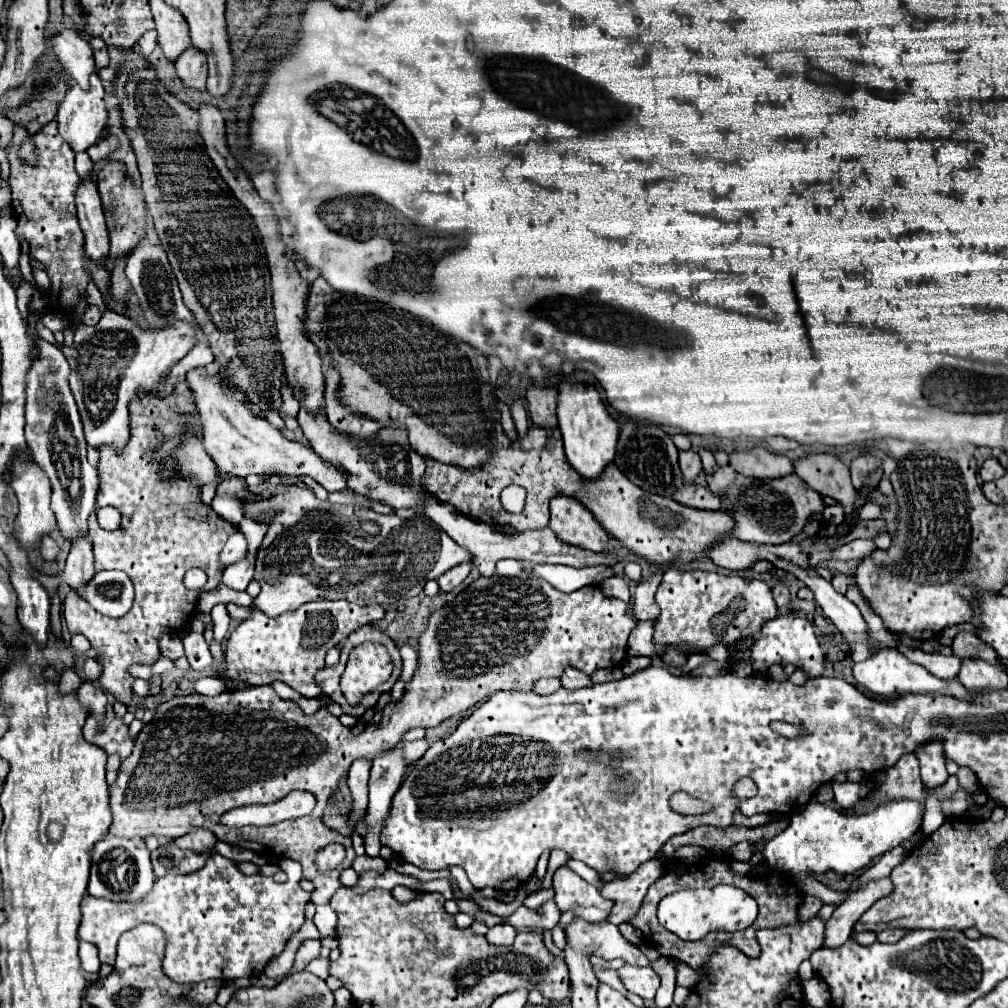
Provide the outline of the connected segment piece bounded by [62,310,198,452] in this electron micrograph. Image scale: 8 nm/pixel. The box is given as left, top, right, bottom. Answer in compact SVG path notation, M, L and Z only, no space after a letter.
M108 310L96 326L82 324L76 330L72 346L62 346L62 352L70 364L68 384L82 416L86 442L92 448L110 444L116 446L118 452L124 450L130 438L128 404L134 392L152 390L160 382L162 372L194 348L196 332L198 326L184 320L174 322L168 328L146 330L130 318Z

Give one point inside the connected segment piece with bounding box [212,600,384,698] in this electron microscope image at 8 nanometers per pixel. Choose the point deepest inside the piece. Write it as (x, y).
(291, 648)

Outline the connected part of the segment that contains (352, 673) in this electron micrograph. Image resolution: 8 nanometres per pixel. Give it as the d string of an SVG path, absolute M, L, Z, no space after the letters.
M364 642L350 652L346 670L340 678L342 694L350 704L358 704L372 688L390 676L390 654L378 642Z

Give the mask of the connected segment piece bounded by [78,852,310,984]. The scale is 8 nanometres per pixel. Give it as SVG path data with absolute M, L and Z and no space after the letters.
M212 852L206 866L192 874L168 874L154 882L150 894L146 894L138 902L112 902L106 898L94 898L90 894L82 900L82 922L78 928L78 936L86 942L92 942L100 952L100 962L114 964L116 960L116 944L122 932L138 926L138 924L156 924L162 928L166 936L166 952L164 952L164 974L180 984L196 984L208 978L218 978L224 982L236 978L252 978L254 974L262 974L264 966L282 954L292 934L296 934L304 924L304 906L310 902L310 894L300 886L302 867L300 863L288 858L281 859L281 869L287 874L284 884L274 882L274 878L266 878L260 874L246 876L238 870L236 862Z

